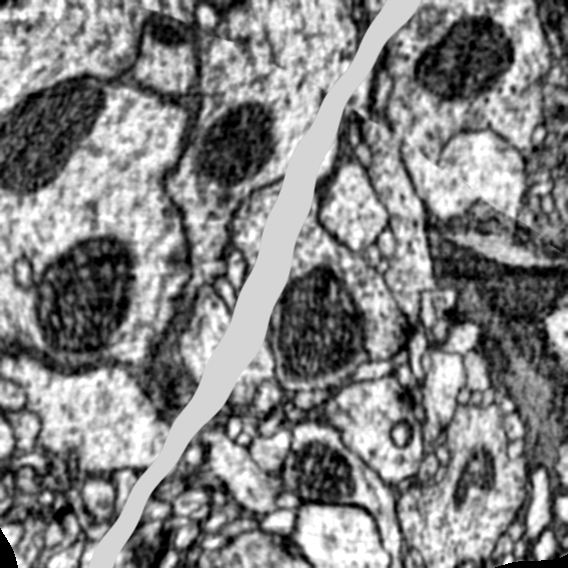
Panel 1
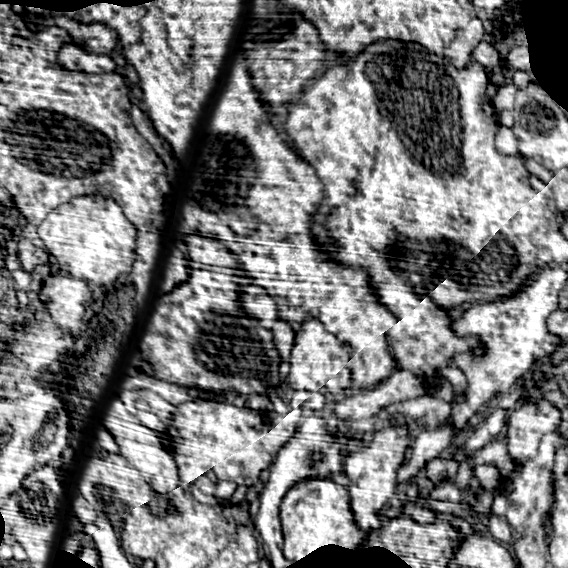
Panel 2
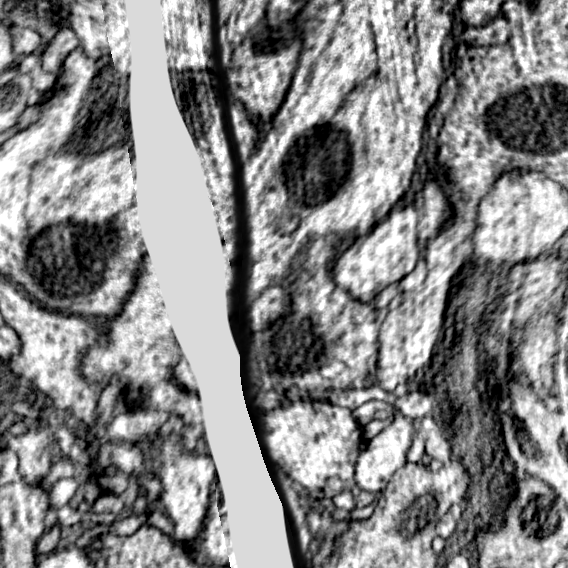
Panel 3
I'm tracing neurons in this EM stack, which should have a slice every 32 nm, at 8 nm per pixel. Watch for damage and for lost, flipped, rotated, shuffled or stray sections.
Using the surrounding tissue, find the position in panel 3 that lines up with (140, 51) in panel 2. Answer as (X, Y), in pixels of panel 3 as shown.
(439, 19)

